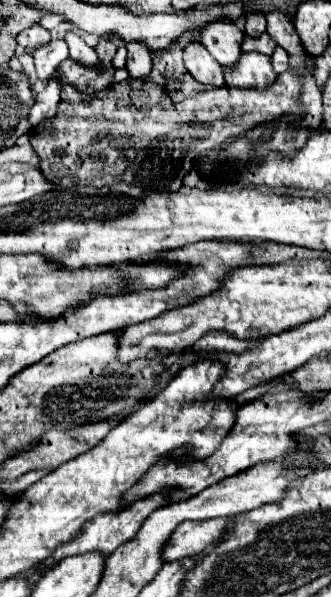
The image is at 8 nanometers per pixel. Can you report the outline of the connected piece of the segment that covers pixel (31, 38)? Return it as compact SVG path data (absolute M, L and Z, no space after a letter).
M35 24L35 26L27 28L27 30L23 30L23 32L17 36L17 44L19 44L21 48L29 48L29 50L35 50L35 48L47 44L49 40L51 40L49 30L41 28L39 24Z

